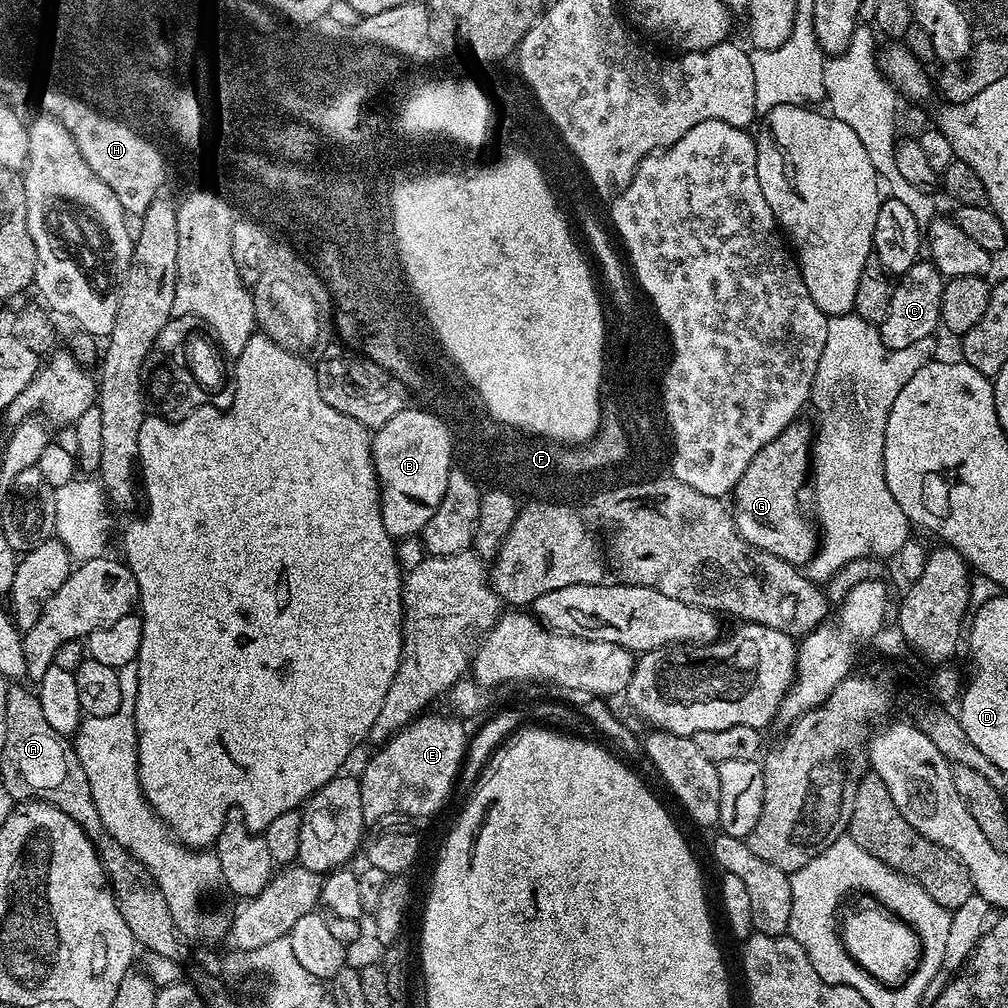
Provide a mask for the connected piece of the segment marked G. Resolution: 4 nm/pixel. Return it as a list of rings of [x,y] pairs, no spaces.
[[[793,422],[790,426],[786,426],[786,430],[782,430],[782,434],[778,434],[778,438],[774,438],[774,442],[762,446],[762,450],[758,450],[758,454],[754,454],[754,462],[750,462],[750,466],[746,466],[746,474],[742,474],[742,478],[734,489],[734,497],[736,496],[734,519],[736,529],[740,531],[741,538],[747,544],[751,544],[752,547],[763,552],[774,554],[785,560],[787,564],[804,566],[812,559],[818,547],[818,532],[810,520],[810,525],[808,525],[808,520],[804,517],[803,510],[800,509],[800,487],[803,484],[805,487],[806,477],[810,472],[810,453],[814,439],[813,429],[809,425],[807,428],[806,425],[800,423]]]

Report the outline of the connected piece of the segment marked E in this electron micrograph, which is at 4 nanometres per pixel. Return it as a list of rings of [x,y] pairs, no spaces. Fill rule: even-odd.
[[[428,714],[417,717],[407,728],[396,733],[374,755],[360,773],[362,816],[372,826],[392,814],[412,818],[434,815],[448,800],[457,783],[469,746],[469,735],[461,719]]]

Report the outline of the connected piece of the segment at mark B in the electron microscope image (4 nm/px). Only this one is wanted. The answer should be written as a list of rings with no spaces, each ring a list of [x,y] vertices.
[[[415,406],[406,407],[394,414],[394,418],[386,422],[386,426],[375,429],[372,436],[372,461],[376,467],[376,476],[380,480],[382,522],[393,538],[415,537],[423,533],[430,518],[434,518],[450,482],[454,467],[454,432],[435,411],[427,411],[423,412]]]

